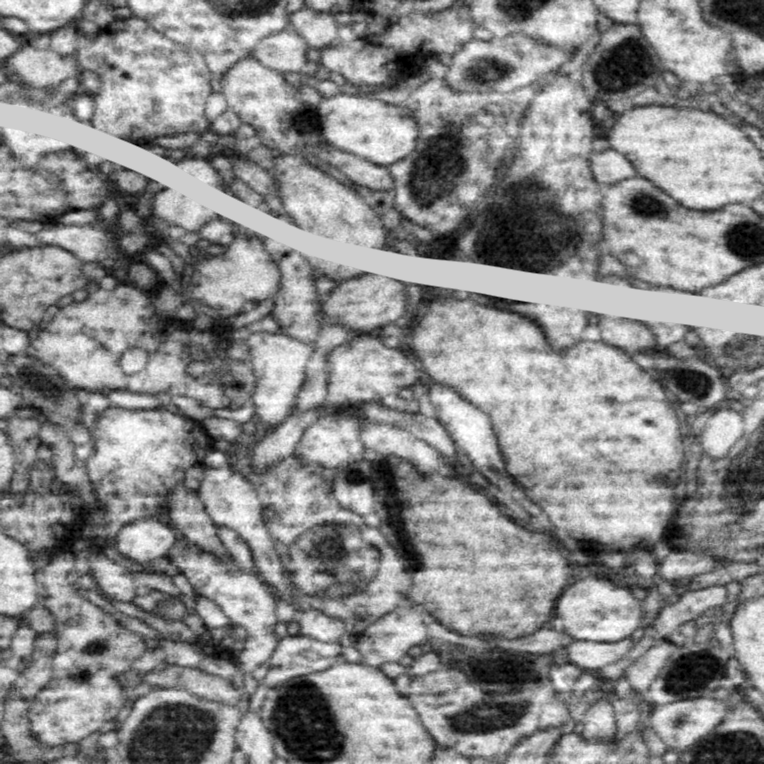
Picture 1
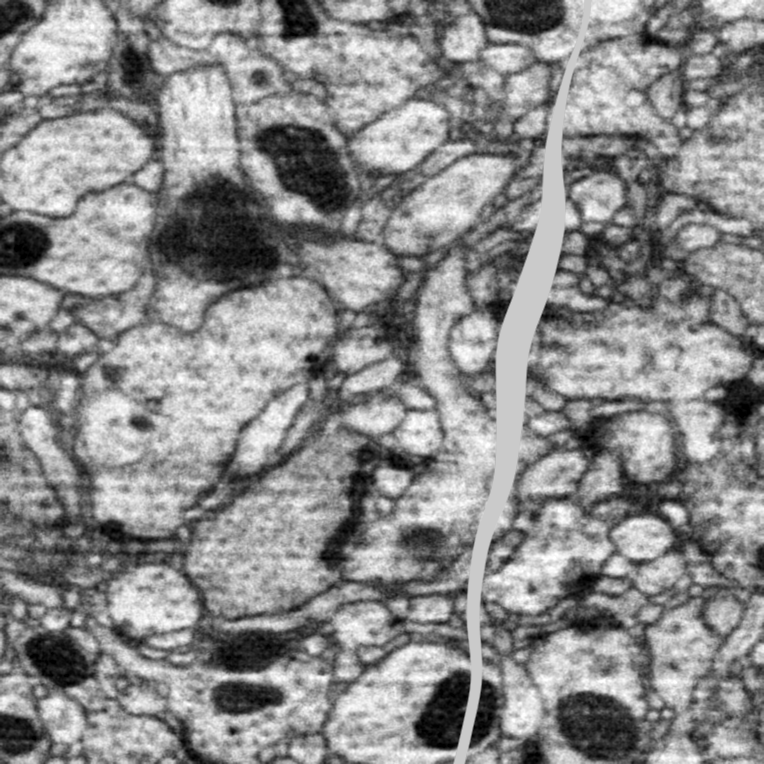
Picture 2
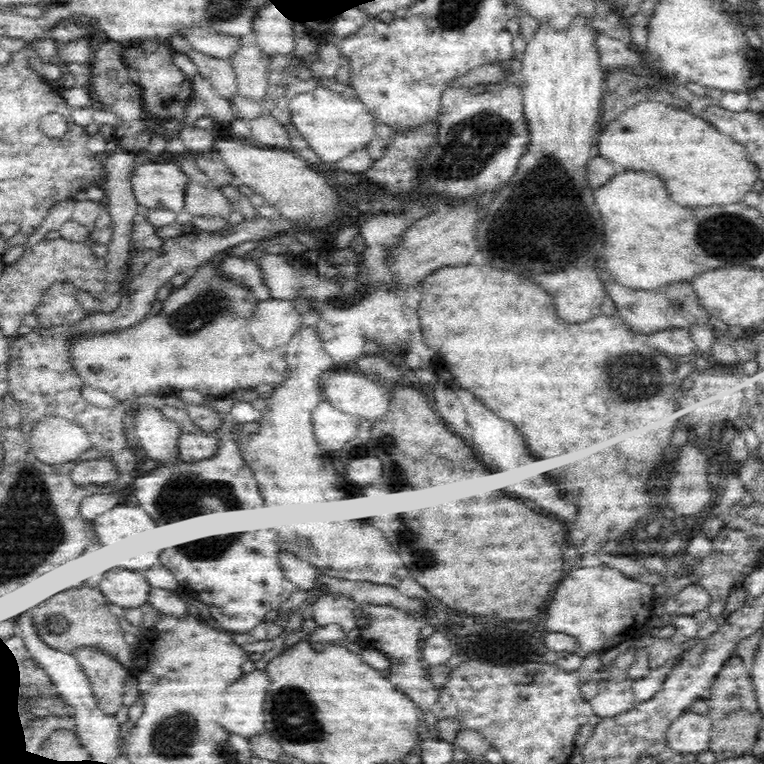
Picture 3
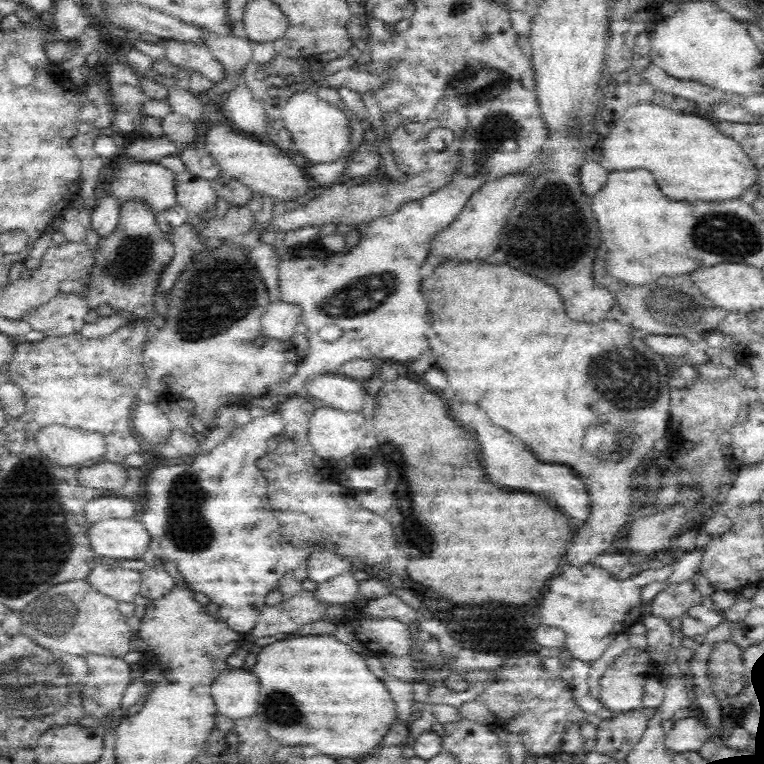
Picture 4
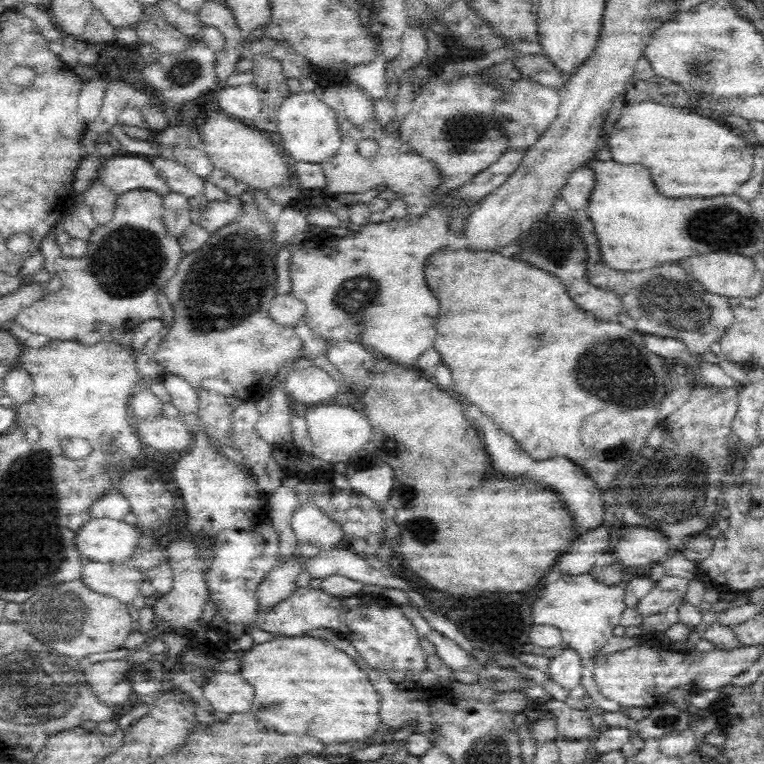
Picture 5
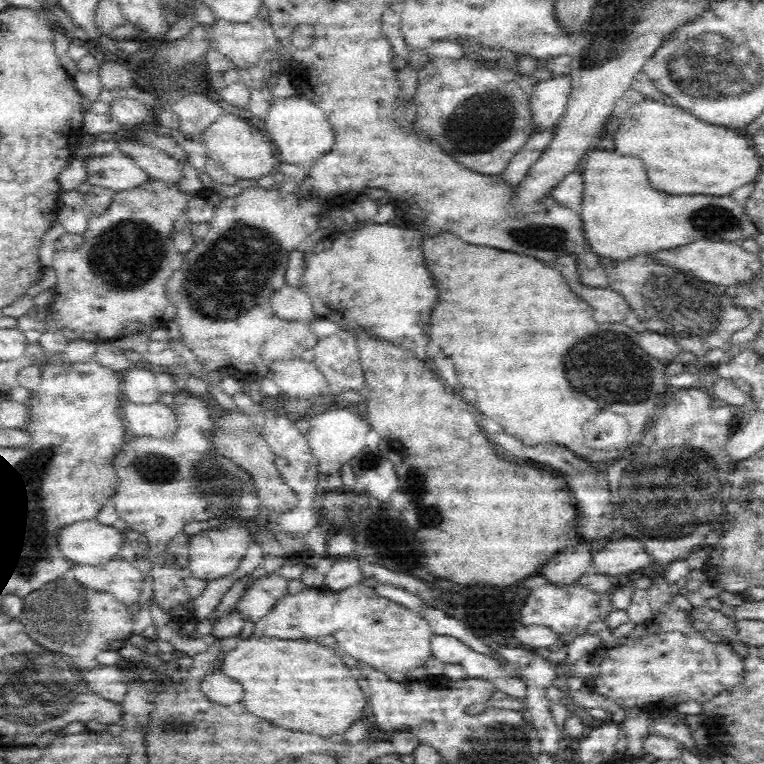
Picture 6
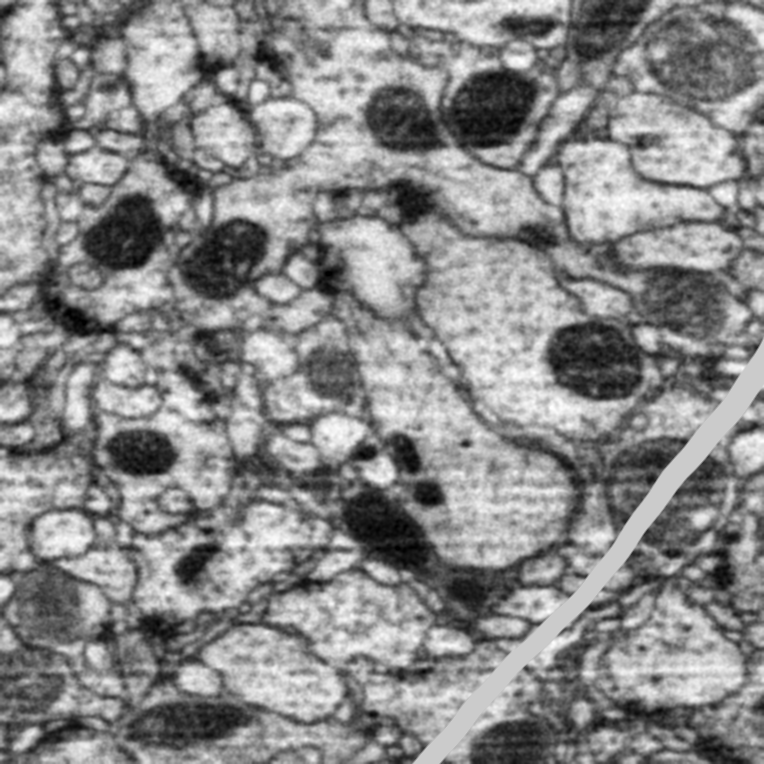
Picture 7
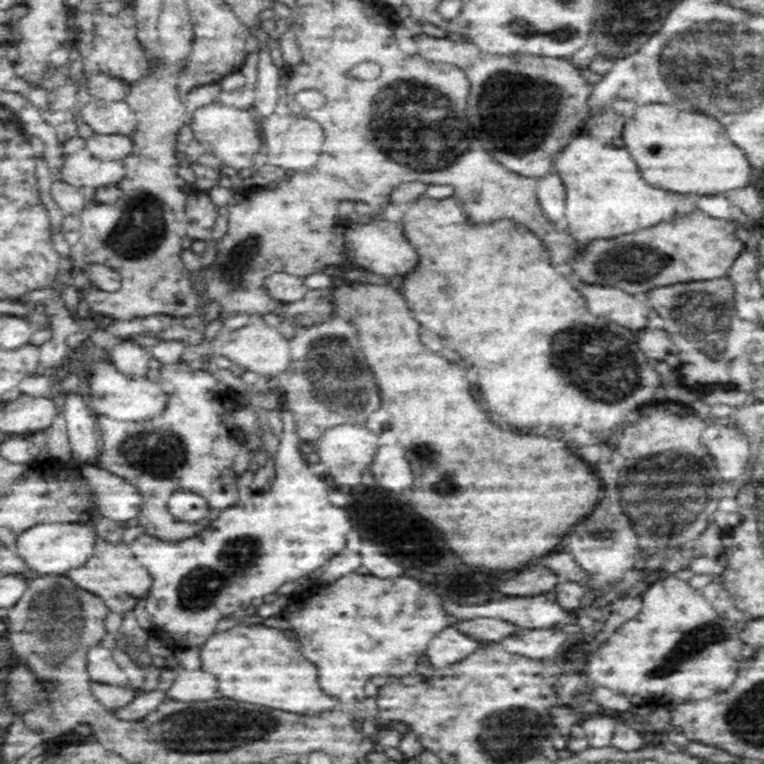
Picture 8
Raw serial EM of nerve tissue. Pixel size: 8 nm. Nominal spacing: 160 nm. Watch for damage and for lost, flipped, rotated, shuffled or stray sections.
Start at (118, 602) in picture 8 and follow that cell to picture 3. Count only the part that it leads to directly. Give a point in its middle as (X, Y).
(126, 588)

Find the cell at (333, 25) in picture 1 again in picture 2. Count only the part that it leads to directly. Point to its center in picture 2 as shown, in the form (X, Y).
(464, 41)

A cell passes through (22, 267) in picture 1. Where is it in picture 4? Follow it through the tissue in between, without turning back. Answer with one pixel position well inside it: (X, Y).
(73, 261)

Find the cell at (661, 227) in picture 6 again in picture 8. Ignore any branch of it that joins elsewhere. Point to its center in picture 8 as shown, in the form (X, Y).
(606, 197)

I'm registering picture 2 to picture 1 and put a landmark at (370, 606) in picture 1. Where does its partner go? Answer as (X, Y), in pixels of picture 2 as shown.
(381, 594)

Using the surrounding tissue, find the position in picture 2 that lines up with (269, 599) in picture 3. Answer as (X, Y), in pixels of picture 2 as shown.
(502, 592)

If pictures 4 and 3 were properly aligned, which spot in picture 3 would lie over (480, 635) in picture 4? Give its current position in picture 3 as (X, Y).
(482, 640)

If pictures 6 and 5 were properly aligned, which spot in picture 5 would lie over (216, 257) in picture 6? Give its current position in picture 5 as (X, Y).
(216, 257)

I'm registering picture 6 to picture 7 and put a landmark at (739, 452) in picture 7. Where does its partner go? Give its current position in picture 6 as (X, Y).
(731, 445)

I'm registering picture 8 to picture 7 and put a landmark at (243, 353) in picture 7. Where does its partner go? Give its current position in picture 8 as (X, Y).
(253, 361)

